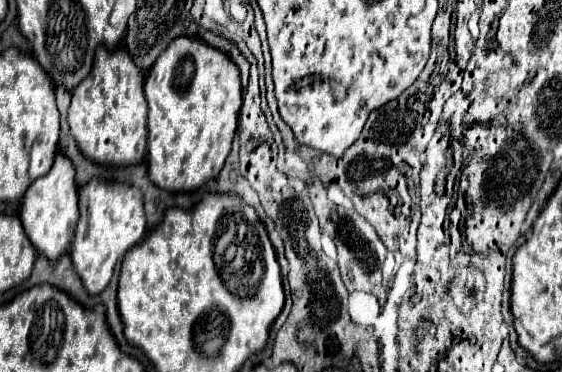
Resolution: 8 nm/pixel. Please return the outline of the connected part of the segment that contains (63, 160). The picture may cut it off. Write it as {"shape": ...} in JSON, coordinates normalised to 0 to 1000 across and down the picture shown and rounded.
{"shape":[[[103,414],[89,462],[64,478],[53,495],[53,505],[39,538],[36,591],[43,602],[43,618],[50,624],[50,640],[57,645],[60,667],[68,672],[68,683],[82,688],[93,710],[100,710],[103,694],[110,683],[117,683],[128,656],[139,581],[142,581],[142,570],[139,570],[139,500],[132,484],[132,452],[117,419]]]}

